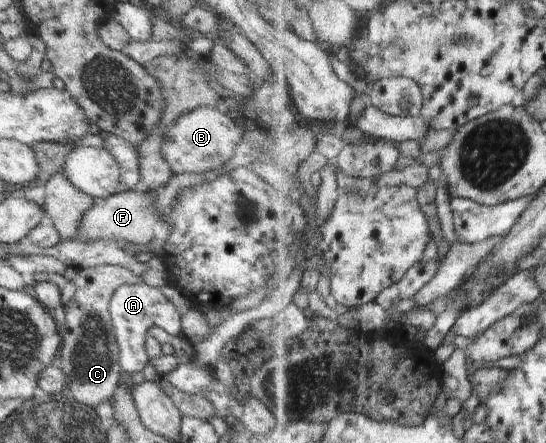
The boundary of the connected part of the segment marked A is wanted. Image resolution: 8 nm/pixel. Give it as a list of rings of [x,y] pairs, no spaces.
[[[120,285],[110,299],[109,313],[118,345],[120,368],[132,374],[142,372],[148,362],[145,340],[150,327],[160,327],[168,334],[182,337],[181,314],[158,288],[141,285]]]

